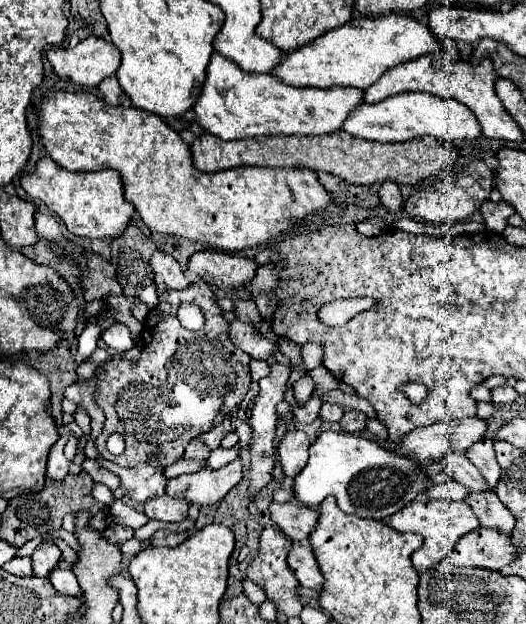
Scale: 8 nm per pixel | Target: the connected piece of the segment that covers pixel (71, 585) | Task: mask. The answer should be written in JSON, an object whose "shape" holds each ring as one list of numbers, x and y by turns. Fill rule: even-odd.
{"shape":[[53,569,49,579,51,579,53,587,57,589,57,593,81,597,81,589,79,589,77,577,73,575,73,571,69,571,69,569]]}

